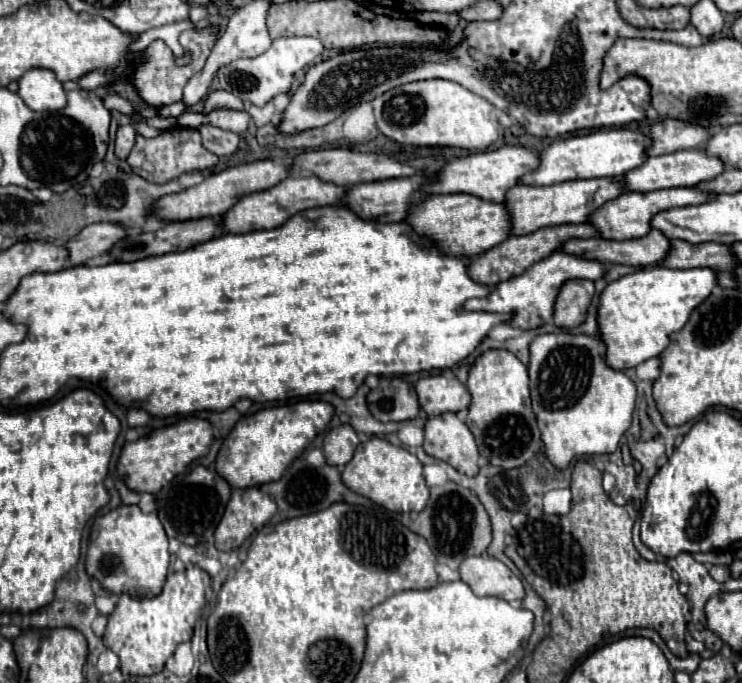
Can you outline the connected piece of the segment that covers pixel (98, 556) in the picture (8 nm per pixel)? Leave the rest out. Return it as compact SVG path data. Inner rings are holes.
M119 506L101 518L93 522L91 528L91 544L87 548L87 574L99 584L113 592L113 594L131 594L131 596L141 596L141 598L155 598L165 582L167 568L169 568L169 540L163 530L163 524L159 522L157 514L143 514L139 506Z

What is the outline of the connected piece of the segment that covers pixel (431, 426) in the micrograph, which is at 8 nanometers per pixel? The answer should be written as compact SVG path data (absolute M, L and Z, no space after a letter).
M453 412L429 418L425 424L425 452L451 464L465 476L479 474L479 448L469 426Z

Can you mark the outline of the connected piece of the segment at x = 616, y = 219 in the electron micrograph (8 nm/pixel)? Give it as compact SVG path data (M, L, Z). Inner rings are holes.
M671 188L671 190L651 190L651 192L623 192L619 198L607 202L603 208L599 208L589 222L599 228L601 238L609 240L629 240L629 238L641 238L651 230L651 218L663 210L679 208L679 206L691 206L691 204L703 204L715 200L717 194L703 192L697 188Z

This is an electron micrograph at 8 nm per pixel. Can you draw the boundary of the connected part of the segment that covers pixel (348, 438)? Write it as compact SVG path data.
M349 424L331 428L323 440L323 452L325 452L327 464L345 466L353 458L357 444L359 444L359 438Z

